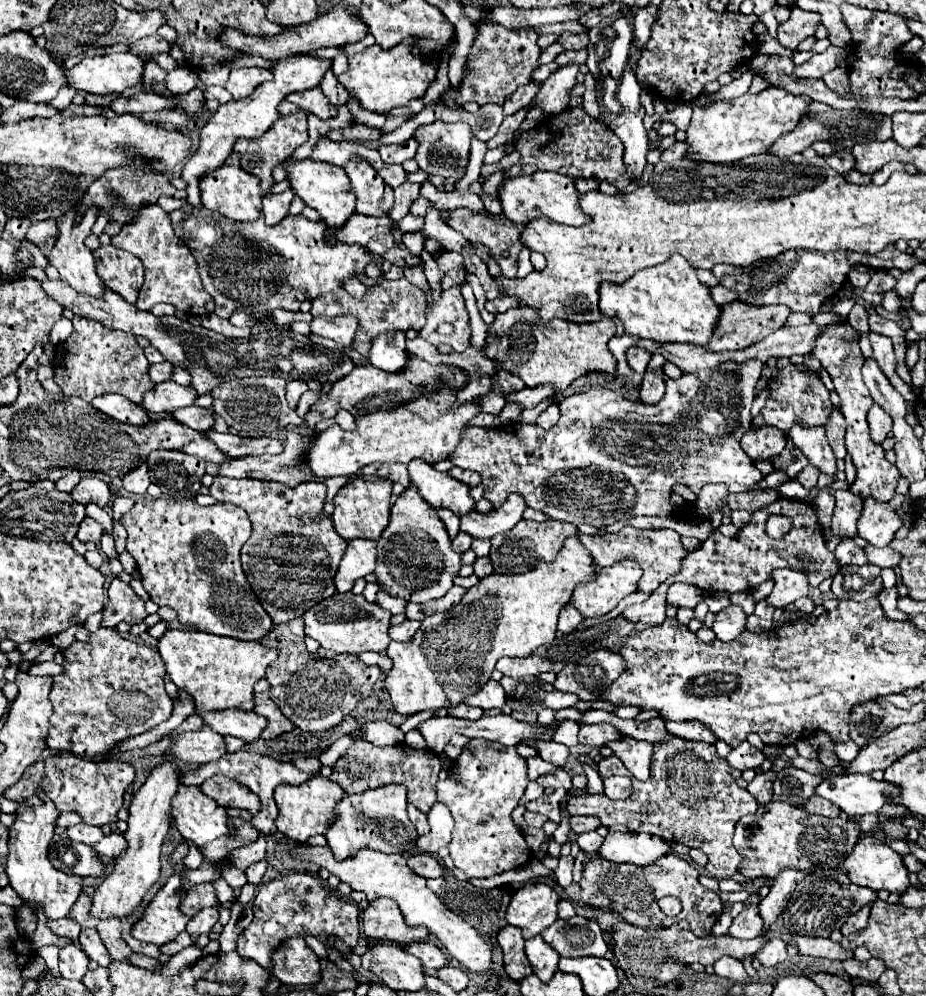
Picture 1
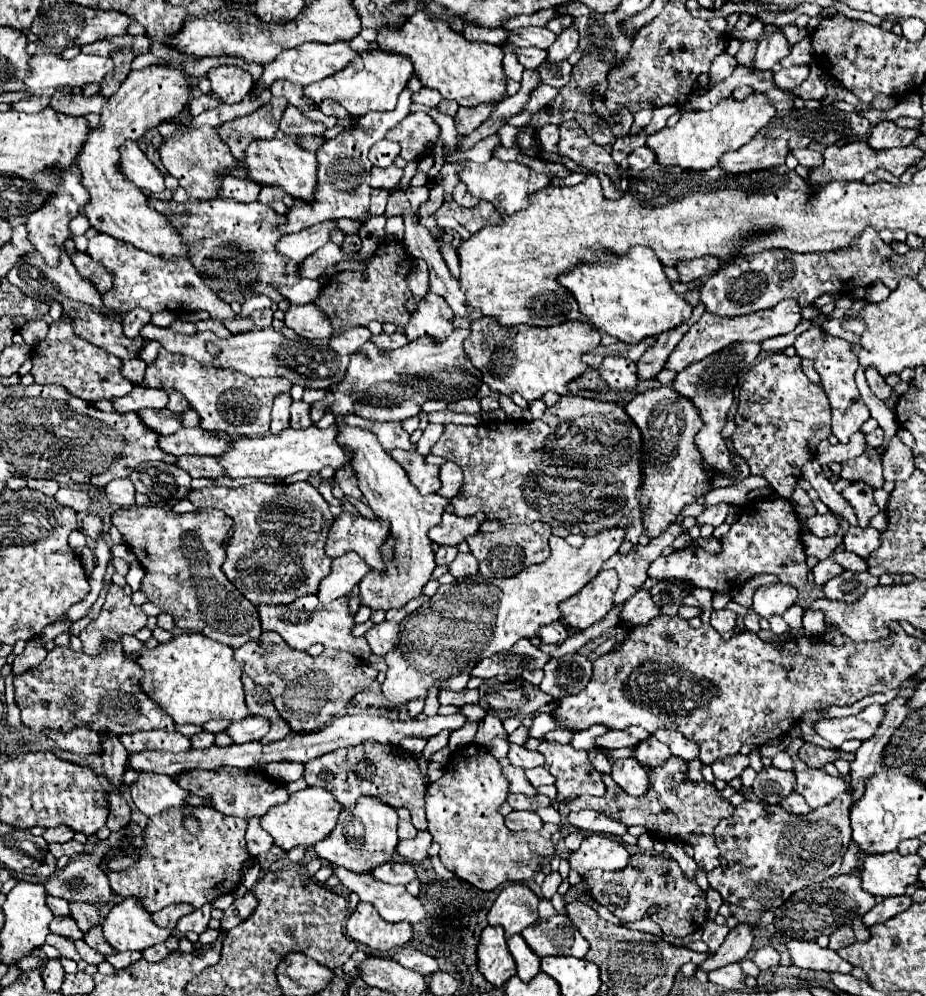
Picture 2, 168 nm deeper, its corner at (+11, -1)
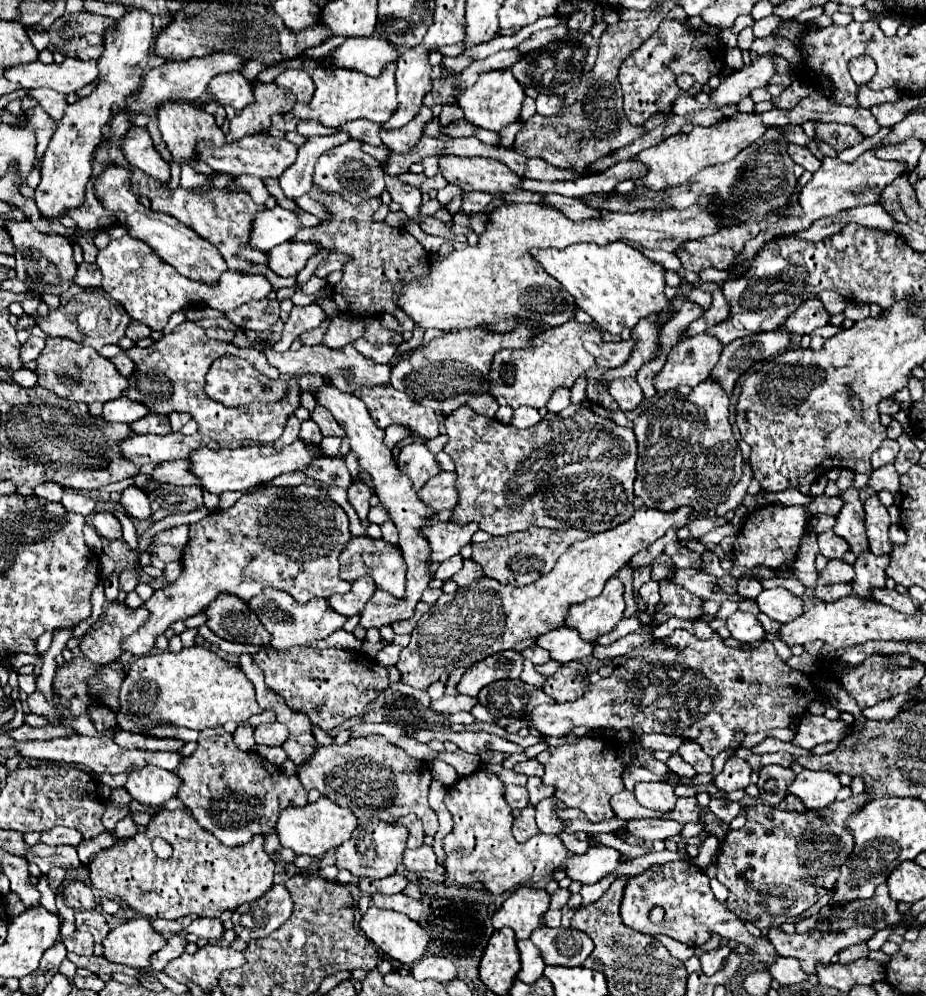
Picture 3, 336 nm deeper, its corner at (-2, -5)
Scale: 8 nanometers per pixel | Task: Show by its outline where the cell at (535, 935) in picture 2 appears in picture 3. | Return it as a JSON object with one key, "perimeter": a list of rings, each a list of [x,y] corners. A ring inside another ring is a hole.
{"perimeter":[[[544,926],[540,930],[534,930],[530,940],[540,948],[544,962],[552,966],[582,966],[594,950],[594,942],[586,932],[564,926]]]}

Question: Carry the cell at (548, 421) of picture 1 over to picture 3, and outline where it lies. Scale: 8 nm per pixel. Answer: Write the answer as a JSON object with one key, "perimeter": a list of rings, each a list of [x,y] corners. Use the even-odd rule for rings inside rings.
{"perimeter":[[[560,388],[560,390],[556,390],[556,392],[552,394],[552,398],[550,398],[550,402],[546,404],[546,408],[548,408],[550,412],[560,412],[560,410],[564,410],[568,404],[570,404],[570,390]]]}

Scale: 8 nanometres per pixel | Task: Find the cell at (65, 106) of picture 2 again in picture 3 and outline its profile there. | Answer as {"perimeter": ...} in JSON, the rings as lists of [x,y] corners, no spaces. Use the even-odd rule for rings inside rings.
{"perimeter":[[[36,88],[36,90],[30,90],[30,96],[36,98],[40,102],[40,106],[58,122],[64,112],[66,112],[66,94],[62,92],[56,92],[56,90],[48,90],[48,88]]]}

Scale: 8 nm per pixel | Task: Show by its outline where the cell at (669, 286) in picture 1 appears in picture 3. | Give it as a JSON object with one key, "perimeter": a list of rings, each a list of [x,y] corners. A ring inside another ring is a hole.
{"perimeter":[[[614,242],[608,246],[596,246],[596,244],[576,244],[568,246],[564,250],[548,248],[548,250],[532,250],[536,254],[536,260],[548,270],[566,290],[574,296],[580,310],[590,314],[594,322],[618,336],[624,328],[634,328],[642,318],[656,314],[660,324],[666,324],[676,312],[666,300],[664,288],[664,266],[658,262],[652,262],[646,258],[638,248]],[[668,304],[668,312],[666,310]]]}

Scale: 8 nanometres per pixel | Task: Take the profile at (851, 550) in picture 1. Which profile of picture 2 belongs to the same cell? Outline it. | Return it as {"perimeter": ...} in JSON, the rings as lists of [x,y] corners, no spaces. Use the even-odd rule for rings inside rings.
{"perimeter":[[[827,558],[827,560],[823,560],[823,562],[819,562],[815,568],[813,568],[813,578],[815,578],[815,586],[823,586],[823,584],[827,584],[831,578],[835,578],[835,576],[839,576],[843,572],[843,568],[839,566],[839,564],[835,564],[831,558]]]}

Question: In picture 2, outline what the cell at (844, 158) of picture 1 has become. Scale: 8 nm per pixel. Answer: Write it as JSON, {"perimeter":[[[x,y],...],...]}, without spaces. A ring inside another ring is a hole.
{"perimeter":[[[795,148],[795,150],[791,150],[791,154],[797,158],[797,162],[801,166],[811,168],[811,166],[819,166],[821,164],[821,152],[815,152],[811,148]]]}

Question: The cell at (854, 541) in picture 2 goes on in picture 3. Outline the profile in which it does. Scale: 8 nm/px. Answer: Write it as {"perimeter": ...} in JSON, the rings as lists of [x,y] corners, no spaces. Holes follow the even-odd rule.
{"perimeter":[[[864,550],[854,564],[854,570],[856,570],[856,578],[852,580],[854,594],[860,598],[866,598],[870,596],[872,588],[884,586],[888,562],[890,562],[888,554],[876,556],[870,550]]]}

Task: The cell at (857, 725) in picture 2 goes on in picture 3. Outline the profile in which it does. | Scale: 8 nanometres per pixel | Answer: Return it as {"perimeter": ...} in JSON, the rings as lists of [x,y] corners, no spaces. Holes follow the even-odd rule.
{"perimeter":[[[804,714],[800,722],[800,730],[794,738],[796,746],[802,746],[806,750],[824,744],[824,742],[840,742],[848,734],[848,724],[844,720],[828,720],[826,716],[814,716],[814,714]]]}

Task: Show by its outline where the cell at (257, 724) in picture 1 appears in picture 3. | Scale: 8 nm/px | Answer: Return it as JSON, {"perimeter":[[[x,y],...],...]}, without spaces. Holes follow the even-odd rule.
{"perimeter":[[[280,722],[272,724],[260,724],[254,728],[254,740],[256,744],[266,744],[266,746],[280,746],[288,738],[288,728]]]}

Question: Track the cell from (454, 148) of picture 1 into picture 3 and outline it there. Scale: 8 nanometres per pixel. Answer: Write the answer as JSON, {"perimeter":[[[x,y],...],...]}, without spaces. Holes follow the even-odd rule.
{"perimeter":[[[424,106],[424,110],[420,110],[420,114],[408,122],[408,126],[402,126],[400,130],[382,130],[380,138],[382,142],[396,154],[408,154],[412,150],[412,146],[416,146],[422,136],[424,136],[424,128],[428,122],[432,122],[434,114],[428,106]]]}

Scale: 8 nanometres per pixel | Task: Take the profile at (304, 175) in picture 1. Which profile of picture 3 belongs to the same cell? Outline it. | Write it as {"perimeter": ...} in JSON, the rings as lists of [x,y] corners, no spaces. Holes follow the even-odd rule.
{"perimeter":[[[256,134],[256,136],[242,138],[240,142],[228,142],[228,146],[224,146],[224,148],[206,146],[206,142],[200,142],[200,160],[210,164],[220,174],[232,174],[232,176],[250,174],[250,176],[256,176],[262,180],[280,178],[280,174],[296,162],[296,156],[298,156],[296,144],[292,144],[284,138],[274,138],[270,134]]]}

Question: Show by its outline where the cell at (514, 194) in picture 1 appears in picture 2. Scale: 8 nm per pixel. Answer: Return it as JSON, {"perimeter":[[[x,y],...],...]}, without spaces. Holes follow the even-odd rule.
{"perimeter":[[[491,158],[489,162],[477,164],[477,162],[463,162],[463,168],[459,170],[459,180],[467,186],[467,190],[479,198],[491,202],[495,208],[503,208],[507,214],[513,214],[517,210],[523,210],[529,206],[531,192],[543,190],[549,186],[549,176],[533,172],[531,168],[517,164],[517,162],[503,162],[497,158]]]}

